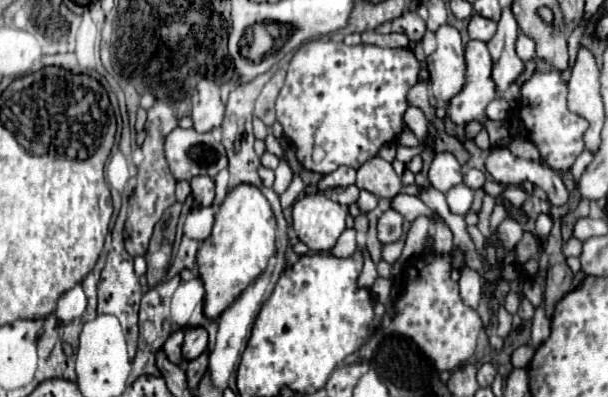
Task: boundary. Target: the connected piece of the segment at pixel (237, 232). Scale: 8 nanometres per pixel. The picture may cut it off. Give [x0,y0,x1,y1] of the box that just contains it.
[197,184,275,318]

